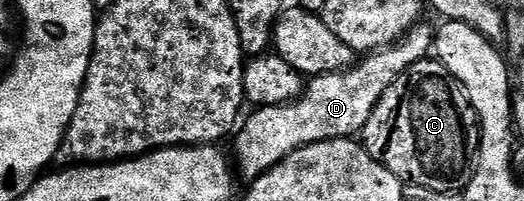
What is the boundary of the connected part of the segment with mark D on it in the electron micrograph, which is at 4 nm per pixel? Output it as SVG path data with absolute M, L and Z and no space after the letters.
M419 22L396 44L368 53L343 72L312 77L304 85L301 95L290 104L254 107L253 113L244 117L243 123L232 137L231 156L240 179L242 176L245 182L256 180L267 170L283 162L283 158L308 144L324 140L344 140L360 134L367 126L367 118L371 118L379 98L383 98L391 82L395 82L395 78L415 66L415 62L430 55L435 30L425 23Z

